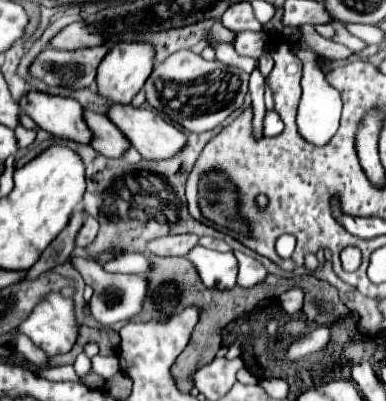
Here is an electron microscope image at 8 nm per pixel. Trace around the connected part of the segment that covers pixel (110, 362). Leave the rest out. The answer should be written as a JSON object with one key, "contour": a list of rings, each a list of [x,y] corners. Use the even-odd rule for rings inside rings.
{"contour":[[[93,356],[93,372],[99,374],[103,380],[111,380],[119,372],[119,358],[117,356]]]}

